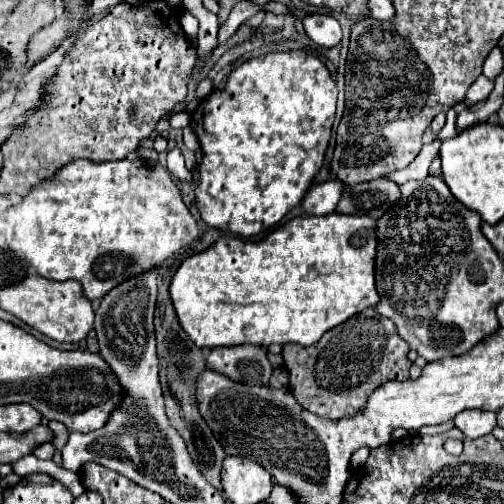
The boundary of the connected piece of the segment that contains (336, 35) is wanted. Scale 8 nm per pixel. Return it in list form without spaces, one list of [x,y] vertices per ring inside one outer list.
[[[327,13],[305,15],[303,29],[321,47],[333,47],[341,43],[341,25],[333,15]]]

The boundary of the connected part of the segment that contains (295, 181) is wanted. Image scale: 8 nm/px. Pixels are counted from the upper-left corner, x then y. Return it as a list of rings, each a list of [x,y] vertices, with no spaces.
[[[305,51],[267,53],[247,59],[241,69],[233,69],[225,89],[213,91],[191,113],[189,127],[195,131],[203,161],[199,163],[199,183],[195,205],[201,219],[221,231],[239,237],[253,237],[279,223],[311,187],[313,177],[323,165],[335,119],[337,85],[321,59]]]

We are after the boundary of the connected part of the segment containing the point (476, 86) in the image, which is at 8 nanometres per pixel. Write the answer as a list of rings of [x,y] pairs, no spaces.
[[[485,75],[477,77],[477,81],[469,87],[469,91],[465,95],[465,105],[471,107],[471,105],[475,105],[479,101],[485,101],[491,91],[493,91],[493,81],[489,81]]]

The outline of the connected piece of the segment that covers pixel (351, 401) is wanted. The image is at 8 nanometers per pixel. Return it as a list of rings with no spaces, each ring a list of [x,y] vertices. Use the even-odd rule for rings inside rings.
[[[365,309],[329,329],[315,345],[301,347],[285,343],[281,351],[293,397],[303,409],[333,421],[359,413],[369,393],[379,389],[385,381],[407,381],[409,367],[413,365],[407,353],[409,345],[399,337],[395,323],[375,309]]]

